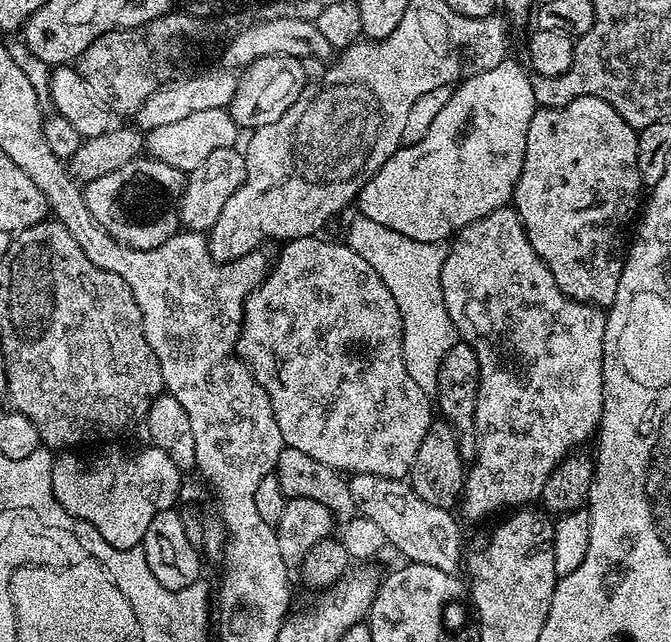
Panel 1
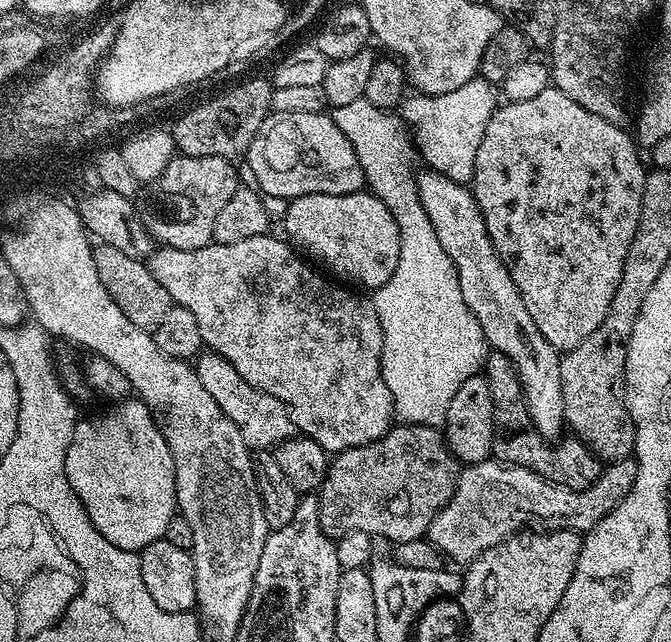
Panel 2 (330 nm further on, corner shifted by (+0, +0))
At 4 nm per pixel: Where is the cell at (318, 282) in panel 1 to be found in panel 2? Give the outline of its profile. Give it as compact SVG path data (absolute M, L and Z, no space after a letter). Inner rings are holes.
M272 235L242 238L242 242L230 242L229 244L213 242L198 250L178 250L160 246L147 258L146 263L148 269L154 274L154 278L158 278L158 282L162 282L166 294L170 294L173 305L188 308L198 318L198 330L202 330L205 345L211 351L222 354L222 358L226 358L226 362L230 362L230 366L234 366L234 370L238 370L238 374L242 374L242 378L246 378L246 382L250 382L250 386L258 386L258 390L266 390L266 394L274 394L274 398L278 398L278 402L286 405L297 433L318 442L318 446L322 446L330 454L345 452L354 446L366 446L385 436L394 424L392 395L382 378L382 366L380 365L384 335L382 326L378 322L378 314L367 295L361 294L343 283L333 282L327 275L319 276L315 272L317 269L287 239L281 238L279 235L277 235L278 237Z

